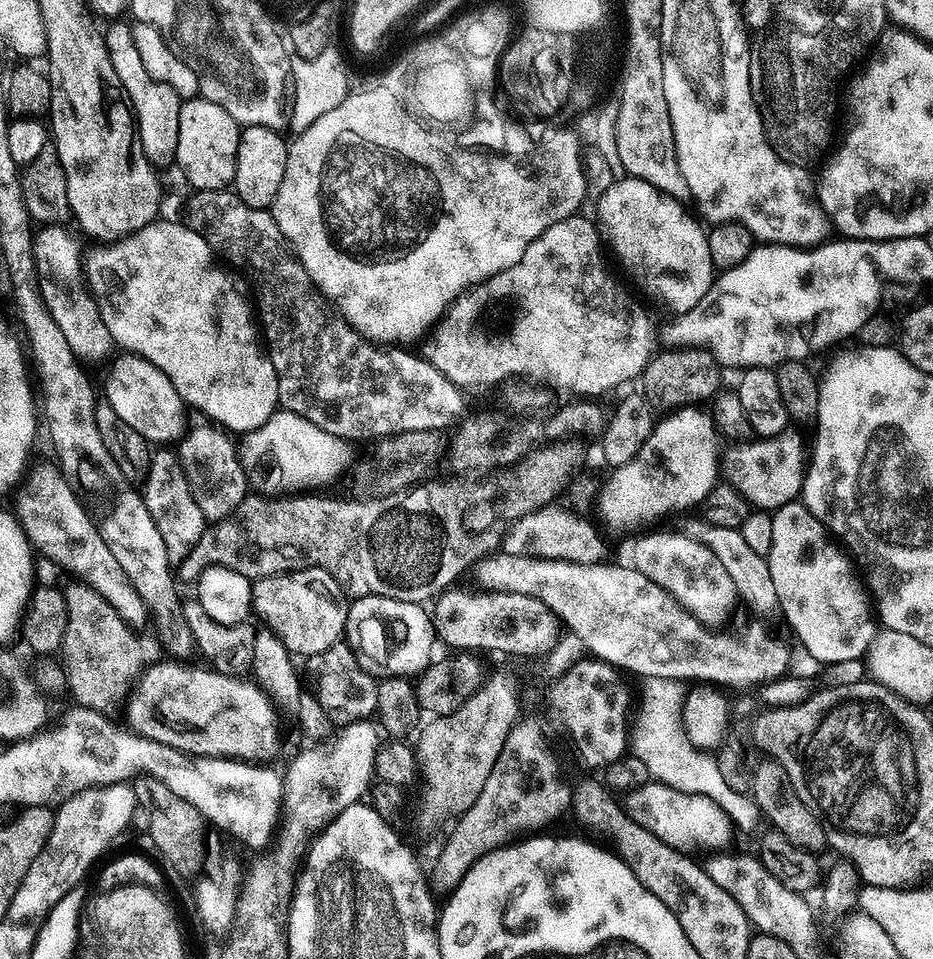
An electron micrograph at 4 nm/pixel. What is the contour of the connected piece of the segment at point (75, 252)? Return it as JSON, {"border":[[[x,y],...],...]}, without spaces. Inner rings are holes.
{"border":[[[44,226],[35,233],[32,241],[33,260],[36,263],[41,296],[77,357],[102,356],[114,348],[114,341],[110,330],[106,330],[106,322],[102,322],[102,314],[92,291],[88,289],[86,264],[82,252],[80,256],[80,244],[68,230],[64,226]]]}

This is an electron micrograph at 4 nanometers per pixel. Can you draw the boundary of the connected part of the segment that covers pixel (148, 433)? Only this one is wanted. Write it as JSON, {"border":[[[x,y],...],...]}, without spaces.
{"border":[[[120,354],[108,368],[102,396],[108,400],[121,425],[127,430],[137,432],[147,442],[168,442],[175,434],[176,404],[178,405],[176,391],[171,388],[168,379],[160,375],[156,367],[141,356]]]}

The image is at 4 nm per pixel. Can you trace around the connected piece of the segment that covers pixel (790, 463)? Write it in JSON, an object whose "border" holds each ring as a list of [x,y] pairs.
{"border":[[[789,426],[776,436],[756,438],[751,441],[736,456],[732,464],[732,477],[730,483],[748,500],[749,505],[756,510],[775,510],[793,503],[804,491],[804,474],[806,471],[806,440],[800,432],[795,432],[795,427]]]}

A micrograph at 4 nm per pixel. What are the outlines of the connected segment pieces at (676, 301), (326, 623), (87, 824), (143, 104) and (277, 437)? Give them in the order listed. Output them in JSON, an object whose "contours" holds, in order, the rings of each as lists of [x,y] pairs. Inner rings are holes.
{"contours":[[[[625,175],[623,179],[617,179],[604,192],[599,193],[600,205],[597,206],[595,215],[598,217],[603,239],[611,255],[613,252],[620,259],[621,266],[628,271],[627,279],[645,297],[653,296],[654,299],[669,304],[673,308],[671,310],[673,313],[688,312],[694,306],[698,306],[698,302],[702,302],[702,298],[708,295],[714,279],[708,232],[700,229],[701,221],[699,219],[696,221],[684,209],[686,207],[681,201],[659,192],[650,183],[636,177]]],[[[299,568],[296,572],[283,572],[277,576],[261,576],[252,585],[252,612],[264,619],[263,623],[288,647],[293,657],[307,658],[322,654],[345,635],[348,617],[345,593],[338,582],[321,568]]],[[[118,783],[118,784],[110,784],[106,786],[102,786],[101,788],[87,788],[86,790],[82,790],[78,794],[74,794],[69,800],[64,801],[63,804],[59,805],[55,809],[53,818],[52,818],[52,829],[50,830],[50,834],[48,835],[48,841],[40,848],[40,852],[36,856],[34,862],[31,863],[30,870],[27,871],[27,874],[24,876],[24,888],[22,888],[19,892],[17,892],[15,899],[12,900],[10,909],[8,909],[6,914],[7,920],[24,920],[24,928],[32,928],[32,937],[37,938],[37,932],[39,932],[39,928],[41,924],[44,922],[44,919],[50,909],[55,906],[56,902],[63,898],[66,892],[77,889],[81,884],[82,878],[87,874],[90,866],[107,850],[108,847],[111,846],[112,843],[115,842],[116,839],[119,838],[120,835],[123,834],[124,831],[128,828],[128,823],[132,820],[132,815],[137,814],[138,807],[136,804],[136,796],[135,791],[132,789],[131,783]]],[[[124,18],[113,19],[112,25],[107,29],[103,29],[104,41],[106,42],[106,50],[110,54],[110,62],[114,62],[114,71],[118,73],[118,79],[122,82],[122,86],[128,95],[128,101],[132,104],[132,112],[136,115],[136,129],[140,135],[142,142],[142,150],[146,154],[146,158],[153,166],[161,166],[160,164],[172,164],[176,158],[178,150],[178,114],[180,113],[181,98],[174,90],[174,86],[168,86],[166,82],[160,82],[158,78],[154,78],[150,74],[150,70],[146,70],[142,57],[138,54],[138,45],[134,42],[134,28],[131,23],[124,21]]],[[[277,411],[261,428],[247,433],[241,440],[238,444],[241,466],[249,485],[260,494],[320,490],[316,488],[330,483],[340,472],[336,437],[293,412]]]]}

